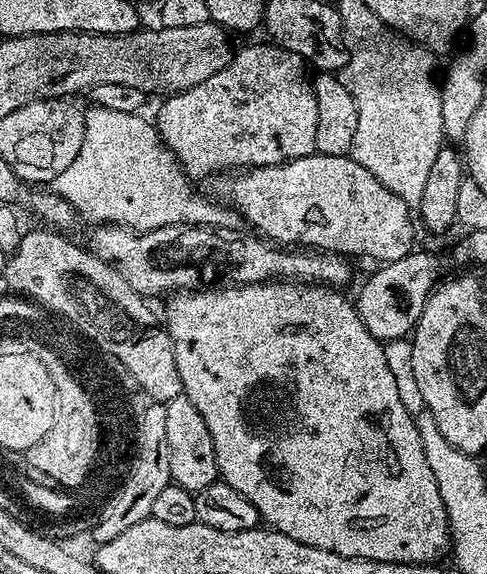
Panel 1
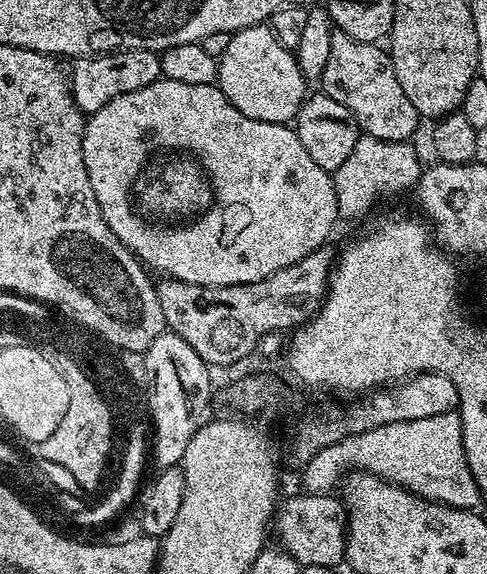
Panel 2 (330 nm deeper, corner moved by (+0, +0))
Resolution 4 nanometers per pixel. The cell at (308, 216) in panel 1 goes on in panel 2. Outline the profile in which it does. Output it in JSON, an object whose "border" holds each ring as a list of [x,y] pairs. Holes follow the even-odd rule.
{"border":[[[161,78],[150,86],[114,98],[114,102],[106,102],[102,110],[87,117],[82,138],[82,158],[86,162],[86,174],[90,174],[90,186],[94,186],[94,198],[98,198],[102,218],[106,218],[116,237],[149,269],[157,268],[164,272],[160,274],[165,277],[190,282],[194,286],[238,286],[262,282],[262,278],[270,278],[270,274],[286,266],[294,266],[294,262],[306,258],[306,254],[325,247],[329,243],[328,235],[332,227],[338,224],[340,211],[332,177],[322,170],[322,166],[318,166],[318,162],[314,162],[314,158],[310,158],[310,154],[306,154],[302,142],[298,142],[295,127],[246,118],[216,84],[190,86],[190,82]]]}

